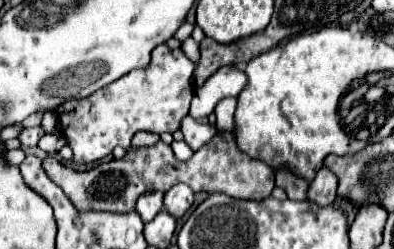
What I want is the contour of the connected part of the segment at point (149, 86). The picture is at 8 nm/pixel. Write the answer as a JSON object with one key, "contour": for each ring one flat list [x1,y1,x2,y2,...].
{"contour":[[159,45,157,51,153,51,153,59,147,69,131,71,129,75,105,87,105,91,95,91,89,95,89,99,75,101,75,107,69,111,65,105,57,107,55,113,59,117,61,133,65,135,67,145,73,149,73,161,99,161,117,145,127,149,137,131,173,133,179,129,179,123,187,115,193,97,191,77,193,63,185,57,185,53,181,49]]}

